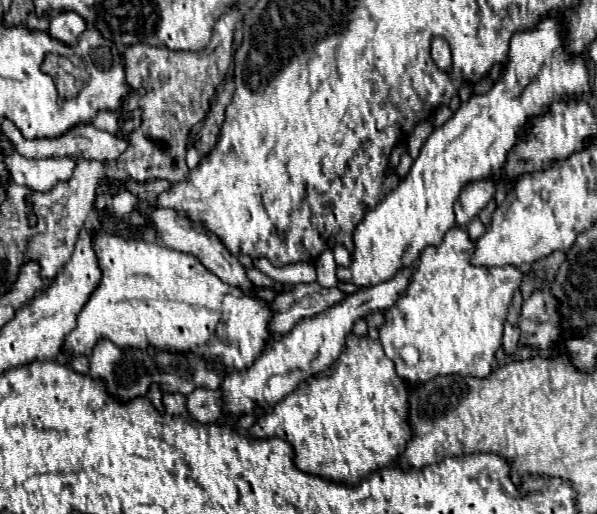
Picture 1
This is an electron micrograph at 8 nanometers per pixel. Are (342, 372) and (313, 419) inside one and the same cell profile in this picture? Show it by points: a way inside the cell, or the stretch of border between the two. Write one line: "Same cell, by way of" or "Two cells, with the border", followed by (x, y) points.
Same cell, by way of (330, 408), (328, 416), (318, 419)

